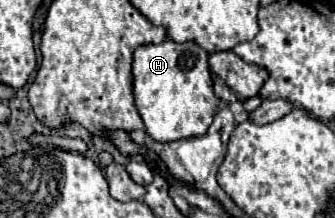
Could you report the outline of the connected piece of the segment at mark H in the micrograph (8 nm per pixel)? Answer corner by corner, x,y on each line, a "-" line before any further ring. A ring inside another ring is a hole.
164,40
162,44
136,48
132,60
132,94
146,132
156,142
174,142
206,134
218,106
218,98
212,90
208,52
196,42
178,44

